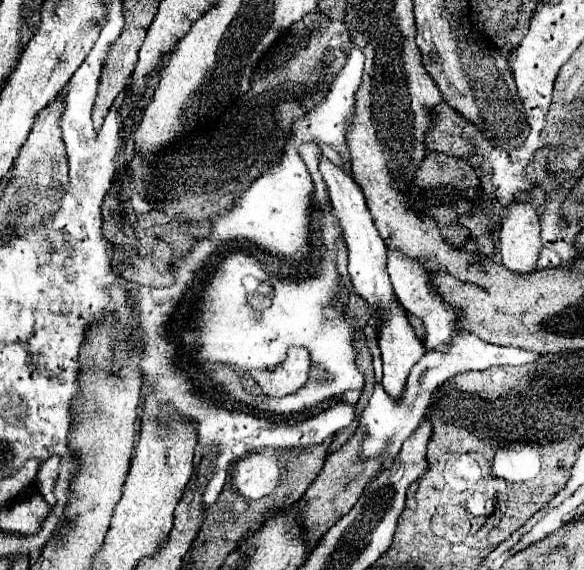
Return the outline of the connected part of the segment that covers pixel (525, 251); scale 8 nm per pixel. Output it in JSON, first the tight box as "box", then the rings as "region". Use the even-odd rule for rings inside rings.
{"box":[500,201,542,273],"region":[[[514,201],[504,209],[500,231],[502,265],[516,273],[536,271],[536,259],[542,249],[540,221],[532,205]]]}

